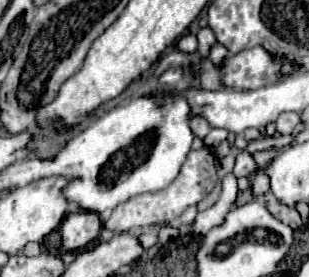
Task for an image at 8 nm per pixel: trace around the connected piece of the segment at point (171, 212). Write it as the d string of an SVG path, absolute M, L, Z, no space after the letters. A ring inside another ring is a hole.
M207 146L199 148L199 150L191 150L185 164L181 166L179 176L163 190L159 192L149 192L149 194L139 194L123 204L119 204L111 218L105 222L105 226L113 232L123 232L123 230L131 230L131 228L143 228L143 226L151 226L151 224L169 224L175 218L179 218L179 214L191 206L197 204L199 200L203 200L217 184L217 160L211 154L211 150Z

